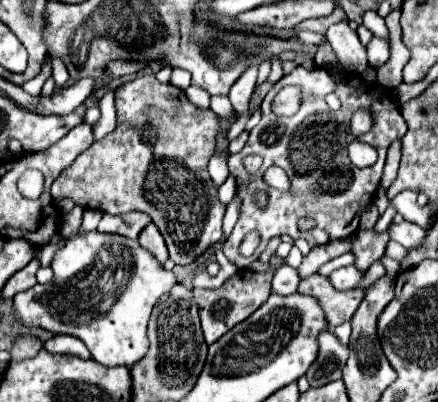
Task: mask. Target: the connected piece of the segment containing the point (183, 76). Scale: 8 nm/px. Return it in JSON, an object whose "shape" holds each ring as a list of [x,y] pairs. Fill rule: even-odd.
{"shape":[[[173,68],[173,74],[171,74],[171,80],[169,80],[173,86],[181,88],[181,90],[187,90],[191,86],[191,74],[183,68]]]}

